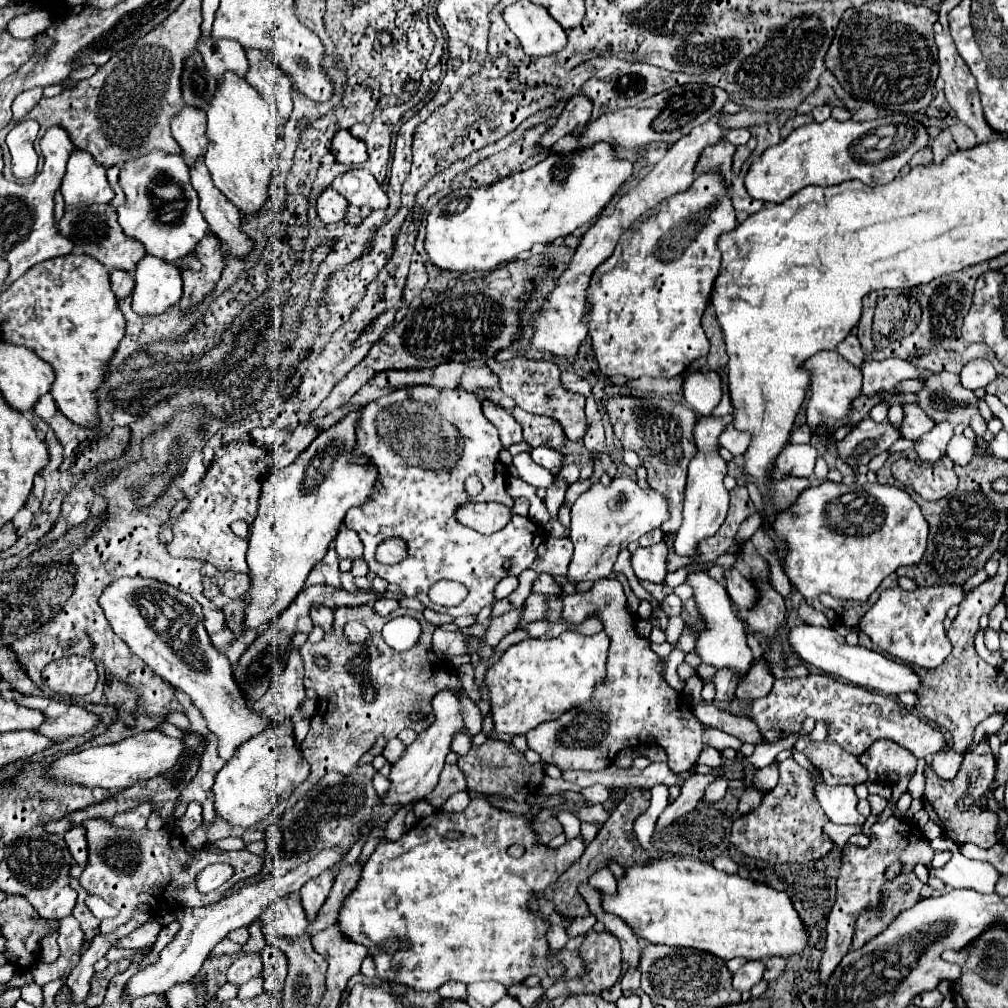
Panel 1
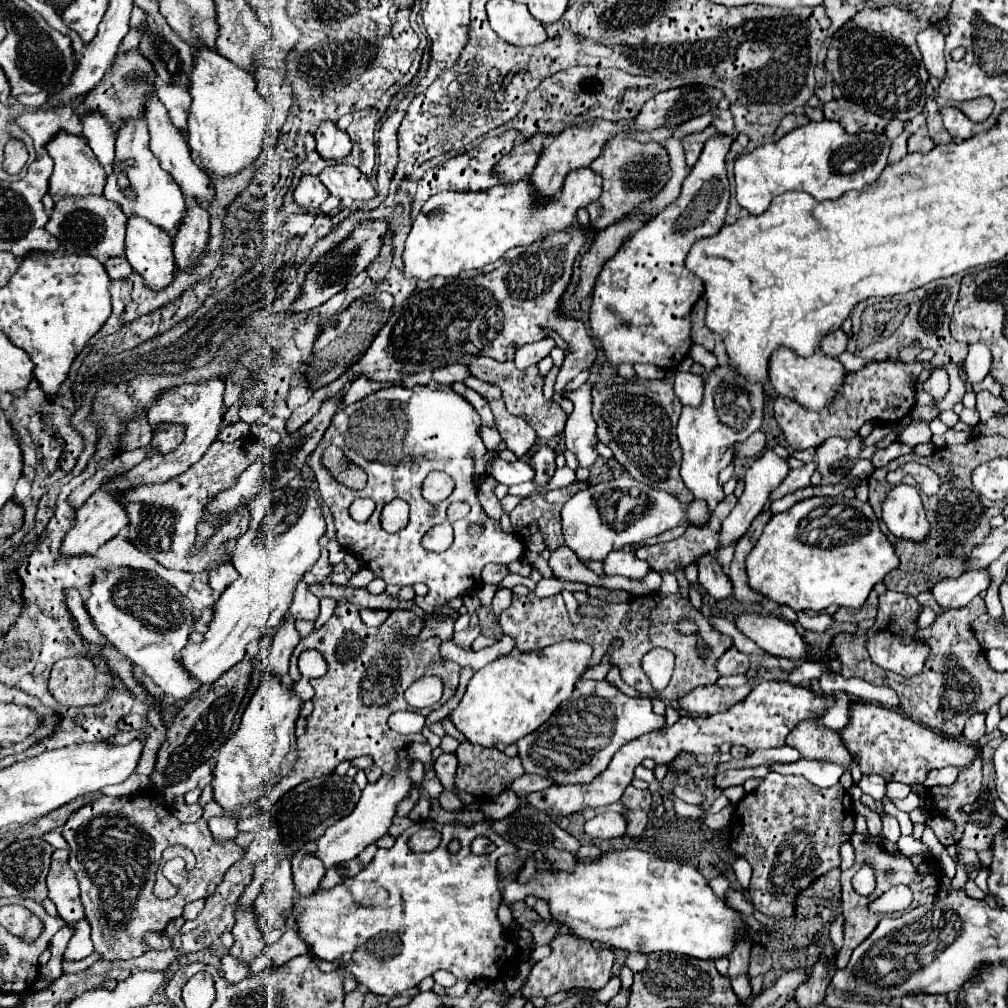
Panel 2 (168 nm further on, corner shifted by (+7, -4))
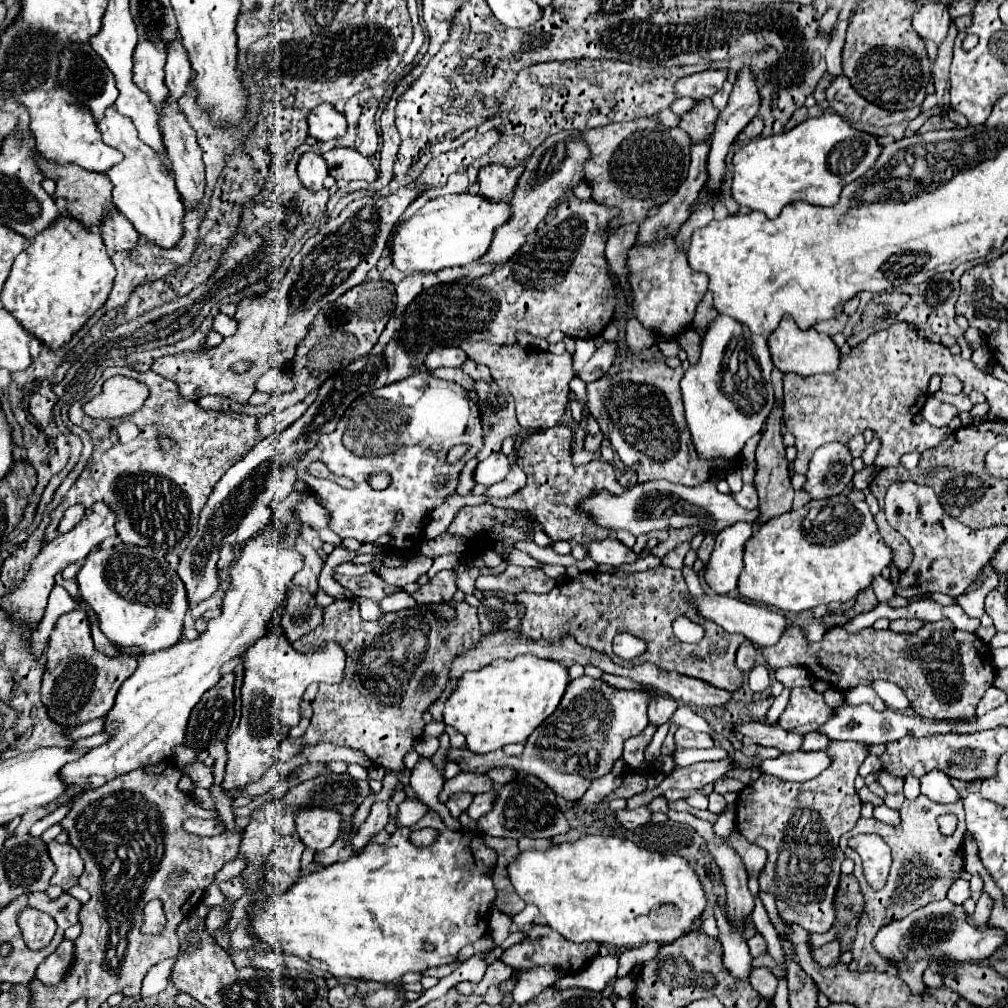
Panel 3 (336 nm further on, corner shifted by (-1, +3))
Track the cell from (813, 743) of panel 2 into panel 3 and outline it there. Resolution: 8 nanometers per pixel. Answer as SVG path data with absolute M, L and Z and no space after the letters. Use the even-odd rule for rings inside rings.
M810 686L794 688L786 710L778 718L778 724L784 730L806 734L808 730L818 730L818 726L830 720L832 714L834 710L826 706L822 694L814 692Z

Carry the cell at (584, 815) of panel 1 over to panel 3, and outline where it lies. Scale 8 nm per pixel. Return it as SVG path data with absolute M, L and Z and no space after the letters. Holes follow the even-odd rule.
M640 806L636 810L618 810L616 818L624 828L638 828L638 826L650 822L652 812L648 806Z

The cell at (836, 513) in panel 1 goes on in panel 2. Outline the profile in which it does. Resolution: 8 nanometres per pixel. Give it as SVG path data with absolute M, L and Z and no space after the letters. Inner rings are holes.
M810 497L798 501L784 513L772 515L772 519L764 527L764 533L746 559L746 573L748 585L764 597L790 605L794 611L820 611L828 605L844 605L852 609L862 607L872 587L898 565L900 559L896 555L896 549L880 531L878 517L874 515L874 509L868 501L862 503L854 497L840 503L840 497Z

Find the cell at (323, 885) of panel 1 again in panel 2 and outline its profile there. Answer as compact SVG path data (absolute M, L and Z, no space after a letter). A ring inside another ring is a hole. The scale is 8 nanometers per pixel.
M304 845L296 857L292 859L292 873L294 873L294 887L298 897L308 897L310 893L316 893L326 869L324 865L314 857L316 845Z

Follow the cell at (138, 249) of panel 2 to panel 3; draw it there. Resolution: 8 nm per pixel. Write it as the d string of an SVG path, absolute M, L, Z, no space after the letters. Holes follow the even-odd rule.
M108 106L106 114L98 122L98 128L102 132L102 138L106 144L118 148L122 152L122 162L114 164L106 176L110 178L114 190L112 190L112 202L118 210L134 224L140 236L146 236L148 240L156 242L162 248L176 246L176 242L182 238L182 216L184 216L184 204L176 190L176 182L170 174L168 158L162 152L154 152L154 148L146 146L124 114L118 114L116 106Z

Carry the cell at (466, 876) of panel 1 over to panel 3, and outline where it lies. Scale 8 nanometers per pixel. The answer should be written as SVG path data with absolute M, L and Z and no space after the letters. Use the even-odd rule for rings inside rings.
M428 810L428 814L418 824L414 824L410 828L398 828L386 844L368 844L358 856L352 856L344 862L334 862L326 868L320 868L320 870L308 874L308 876L302 876L284 894L278 894L278 896L272 894L266 900L260 900L260 902L252 904L252 908L248 912L246 930L252 938L258 938L260 942L268 944L270 948L274 948L274 944L278 942L280 950L284 954L298 956L298 958L306 960L308 964L330 972L332 976L354 976L354 978L366 978L366 980L380 982L380 984L392 984L392 982L398 982L406 972L422 972L426 968L436 968L436 966L454 962L458 952L466 944L476 942L478 938L482 938L488 932L488 918L490 918L490 912L492 912L492 900L496 896L496 890L494 890L494 884L492 884L494 864L496 864L496 852L492 848L484 846L480 834L476 834L476 832L452 832L444 826L444 822L440 820L440 816L434 810ZM420 828L434 828L438 832L438 838L434 840L432 846L410 846L410 832L420 830ZM424 942L434 942L436 948L432 952L424 952L422 950Z

